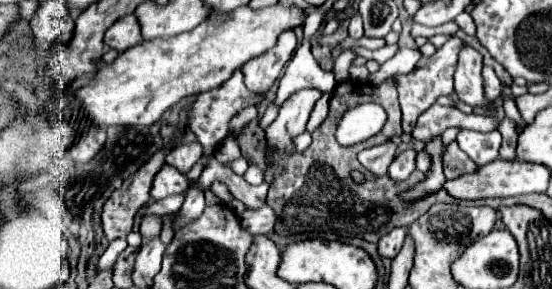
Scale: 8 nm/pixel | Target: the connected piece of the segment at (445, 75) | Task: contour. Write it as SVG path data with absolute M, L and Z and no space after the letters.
M452 37L440 49L436 49L436 53L432 57L422 57L418 61L418 65L416 65L414 71L392 77L392 81L396 83L396 89L398 89L398 99L400 99L400 107L402 107L402 129L404 129L404 133L410 133L414 129L416 119L432 103L436 103L436 99L440 95L450 95L454 91L454 79L452 79L452 75L456 71L460 47L462 47L462 41L458 37Z

